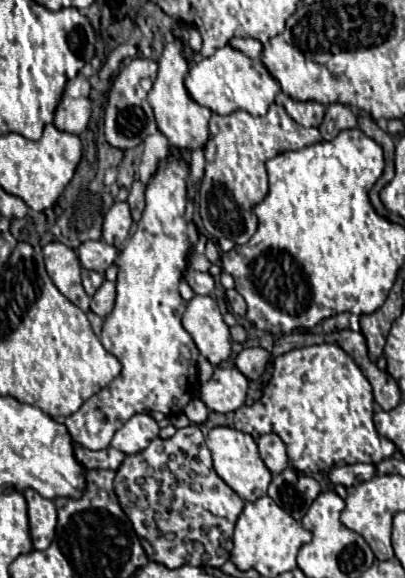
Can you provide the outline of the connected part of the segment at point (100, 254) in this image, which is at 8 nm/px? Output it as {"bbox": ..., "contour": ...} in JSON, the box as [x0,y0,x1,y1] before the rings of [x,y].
{"bbox":[79,241,119,273],"contour":[[[85,241],[79,251],[79,261],[85,269],[93,269],[97,273],[103,273],[107,267],[111,267],[119,255],[119,251],[113,245],[107,245],[105,241]]]}

